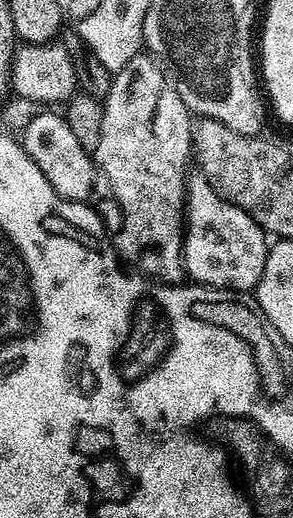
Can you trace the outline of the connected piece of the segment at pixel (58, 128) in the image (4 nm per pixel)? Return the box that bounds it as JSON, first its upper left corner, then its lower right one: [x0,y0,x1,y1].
[22,109,98,203]

